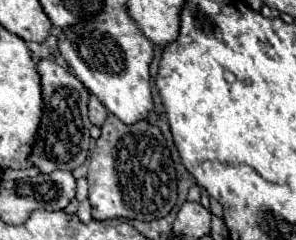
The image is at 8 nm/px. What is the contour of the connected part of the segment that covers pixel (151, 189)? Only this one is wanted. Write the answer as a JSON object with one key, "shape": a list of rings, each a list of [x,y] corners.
{"shape":[[[108,115],[92,153],[88,183],[92,217],[98,221],[122,217],[154,221],[166,217],[176,205],[176,171],[172,157],[164,135],[148,121],[124,125],[118,117]]]}

